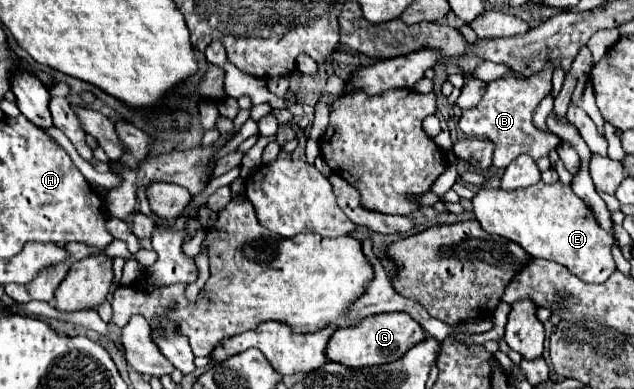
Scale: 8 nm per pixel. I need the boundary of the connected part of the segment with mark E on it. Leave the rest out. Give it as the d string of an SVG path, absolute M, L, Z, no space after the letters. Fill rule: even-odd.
M540 181L514 193L482 187L472 199L472 211L488 233L522 245L534 257L568 267L570 273L586 283L602 283L616 271L610 253L612 237L596 223L590 207L560 181L554 185Z

